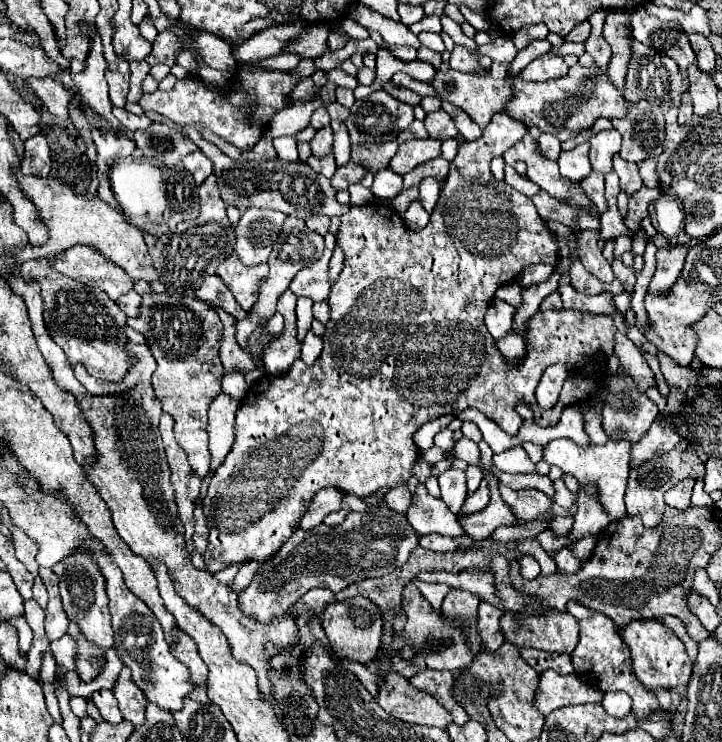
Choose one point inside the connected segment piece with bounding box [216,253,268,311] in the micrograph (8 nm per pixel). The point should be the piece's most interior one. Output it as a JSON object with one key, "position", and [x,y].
{"position":[244,282]}

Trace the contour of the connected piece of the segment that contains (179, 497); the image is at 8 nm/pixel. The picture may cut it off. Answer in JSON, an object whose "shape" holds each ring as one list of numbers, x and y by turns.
{"shape":[[162,413,160,417,160,433,162,433,162,441,164,441,164,449,166,449,166,457,172,469,172,487,176,491,176,505,178,505,178,515,186,527,186,541,190,541,192,533,194,533,194,505,200,493,200,485,202,479,192,471,190,463,188,463,188,455,184,453,184,449,174,441,172,435,172,427,174,427,174,419,168,413]]}

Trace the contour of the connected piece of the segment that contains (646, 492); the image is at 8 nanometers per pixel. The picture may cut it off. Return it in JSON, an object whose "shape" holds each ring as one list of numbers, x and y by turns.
{"shape":[[674,449,670,453,664,453,656,459,652,459,652,461,646,461,640,469,630,471,628,485,626,485,626,511,628,511,628,515,642,519,644,527,648,527,648,529,656,527,660,523,660,519,664,515,664,507,666,507,664,493,686,477,698,479,702,475,705,475,705,465,698,455,694,455,692,449,688,449,688,451]]}

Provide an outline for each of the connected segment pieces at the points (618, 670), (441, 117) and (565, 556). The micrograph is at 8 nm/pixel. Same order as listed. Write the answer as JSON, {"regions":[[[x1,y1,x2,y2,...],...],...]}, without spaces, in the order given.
{"regions":[[[576,601,568,603,566,611,572,613,580,625,580,641,572,653,572,663,576,667,578,677,592,683,594,687,598,687,604,693,606,691,626,691,632,697,632,713,636,717,646,717,650,711,658,709,660,705,658,705,656,695,652,691,646,691,644,685,636,679,628,645,622,641,618,627,612,623,612,619,608,619,606,615,592,611]],[[442,109,428,113,424,119,424,125,426,125,426,131,432,139,444,141,450,137,458,137,458,131,456,131,456,125,452,123,452,117]],[[568,547,560,549,552,558,554,559,557,568,560,569,560,571,564,571,564,573,580,571,580,567,582,567,582,563,584,563,584,559,576,559,574,553,572,553]]]}

